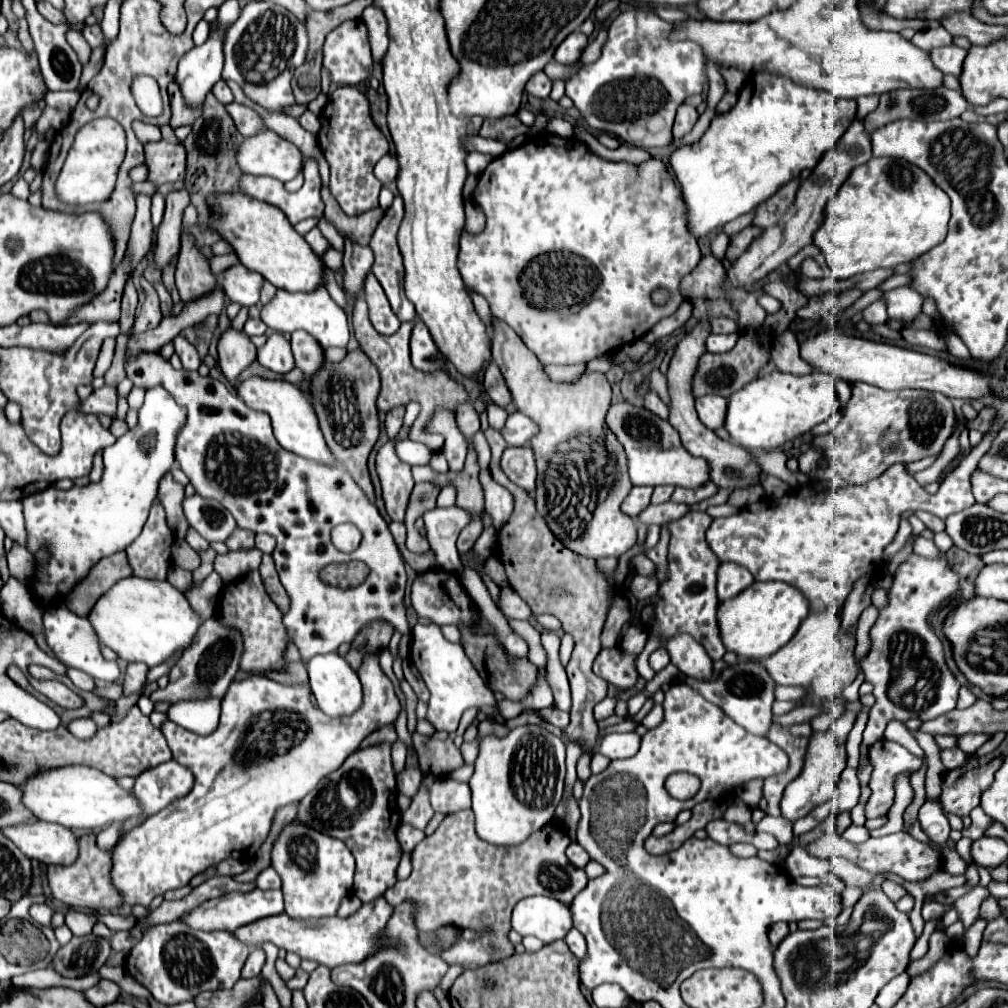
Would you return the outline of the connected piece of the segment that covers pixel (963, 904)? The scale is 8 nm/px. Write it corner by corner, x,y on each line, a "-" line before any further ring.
977,885
971,893
963,895
961,899
957,899
953,903
957,913
959,913
959,921
965,925
965,931
979,919
979,905
987,895
989,895
989,891
985,887
981,887
981,885

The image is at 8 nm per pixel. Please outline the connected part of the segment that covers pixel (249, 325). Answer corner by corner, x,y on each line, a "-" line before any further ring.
247,319
245,323
245,333
251,337
251,335
263,335
267,331
265,323
261,319

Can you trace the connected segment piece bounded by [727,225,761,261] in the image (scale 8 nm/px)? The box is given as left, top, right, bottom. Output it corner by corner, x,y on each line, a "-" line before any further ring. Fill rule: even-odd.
749,225
745,231
741,231
739,235
735,235
735,237
731,239
731,245
729,245
729,251
727,251
729,259
731,259
731,261
737,259
737,257
749,247
749,243
751,243
759,233
761,233
759,227
751,227
751,225

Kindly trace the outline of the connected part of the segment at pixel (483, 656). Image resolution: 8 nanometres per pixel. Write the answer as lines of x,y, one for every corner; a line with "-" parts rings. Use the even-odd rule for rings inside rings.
459,627
463,633
463,645
465,645
465,653
467,657
473,661
473,665
477,667
479,675
483,677
483,681
493,689
493,691
501,691
507,699
511,701
519,701
527,695
529,687
535,683
537,679
537,667
533,663
529,663
529,659
517,659
513,667
509,667
507,663
507,655
501,651
501,647
497,645
497,641
493,637
475,637
467,627

